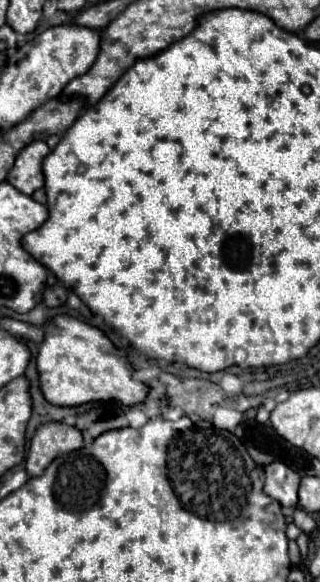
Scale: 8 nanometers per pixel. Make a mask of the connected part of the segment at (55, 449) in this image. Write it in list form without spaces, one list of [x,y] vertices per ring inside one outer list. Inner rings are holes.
[[[58,421],[44,423],[36,429],[36,433],[30,441],[26,473],[30,477],[42,475],[54,457],[82,449],[82,447],[84,447],[84,441],[82,441],[82,433],[78,433],[78,429],[58,423]]]

